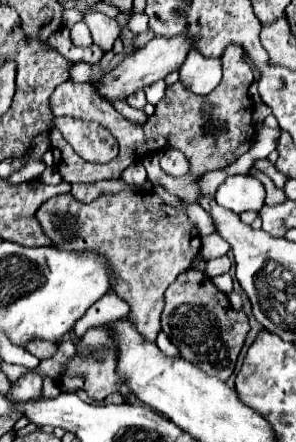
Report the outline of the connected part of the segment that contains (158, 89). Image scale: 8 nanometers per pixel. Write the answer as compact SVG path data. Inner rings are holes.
M156 81L156 83L152 83L150 87L146 87L144 93L146 93L148 103L156 105L156 103L164 97L164 89L166 89L166 83L164 83L164 81Z

